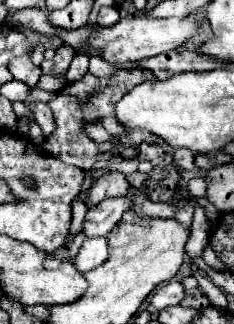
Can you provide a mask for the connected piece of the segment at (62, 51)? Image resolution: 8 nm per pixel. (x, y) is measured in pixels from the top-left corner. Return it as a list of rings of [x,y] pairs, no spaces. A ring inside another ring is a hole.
[[[65,44],[59,46],[53,60],[43,60],[41,64],[43,74],[65,74],[73,56],[75,56],[75,50],[71,46],[65,46]]]

